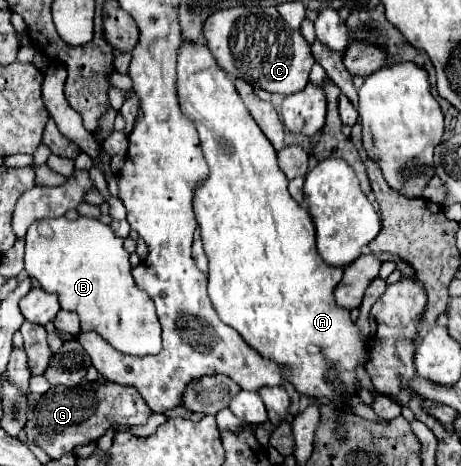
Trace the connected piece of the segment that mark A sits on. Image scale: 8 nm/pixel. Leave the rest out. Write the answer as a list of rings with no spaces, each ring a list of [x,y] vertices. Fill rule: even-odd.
[[[187,39],[181,41],[179,51],[177,51],[177,83],[175,83],[175,89],[177,89],[177,97],[179,97],[179,105],[181,105],[183,115],[187,119],[191,119],[195,123],[195,127],[197,127],[197,133],[199,133],[199,139],[201,139],[201,149],[203,149],[203,155],[207,159],[207,165],[209,165],[209,177],[203,179],[193,191],[193,209],[195,209],[197,223],[199,223],[199,229],[201,229],[203,249],[205,249],[205,255],[209,259],[209,297],[211,297],[211,303],[213,303],[217,315],[229,327],[233,327],[259,355],[269,357],[269,359],[277,361],[283,367],[287,365],[289,367],[287,379],[299,393],[305,393],[305,395],[309,395],[309,397],[313,397],[317,401],[323,401],[323,403],[327,403],[327,401],[331,401],[331,403],[345,403],[345,397],[355,395],[355,391],[357,391],[357,387],[355,387],[355,367],[359,363],[367,361],[367,345],[361,339],[357,325],[351,321],[349,311],[347,309],[339,309],[335,305],[335,299],[333,299],[333,289],[341,281],[345,269],[343,267],[331,267],[319,257],[317,247],[315,247],[315,225],[313,225],[313,219],[307,213],[307,209],[303,209],[289,195],[289,191],[287,191],[287,177],[279,169],[279,163],[277,163],[277,151],[271,149],[271,143],[267,141],[267,137],[263,137],[263,133],[259,133],[259,125],[255,125],[255,119],[251,117],[251,113],[247,113],[247,107],[243,105],[243,101],[241,101],[241,97],[239,97],[239,93],[235,89],[235,83],[231,79],[227,79],[227,73],[223,69],[219,69],[215,57],[211,57],[211,51],[207,49],[205,43],[193,43],[193,41],[187,41]]]

